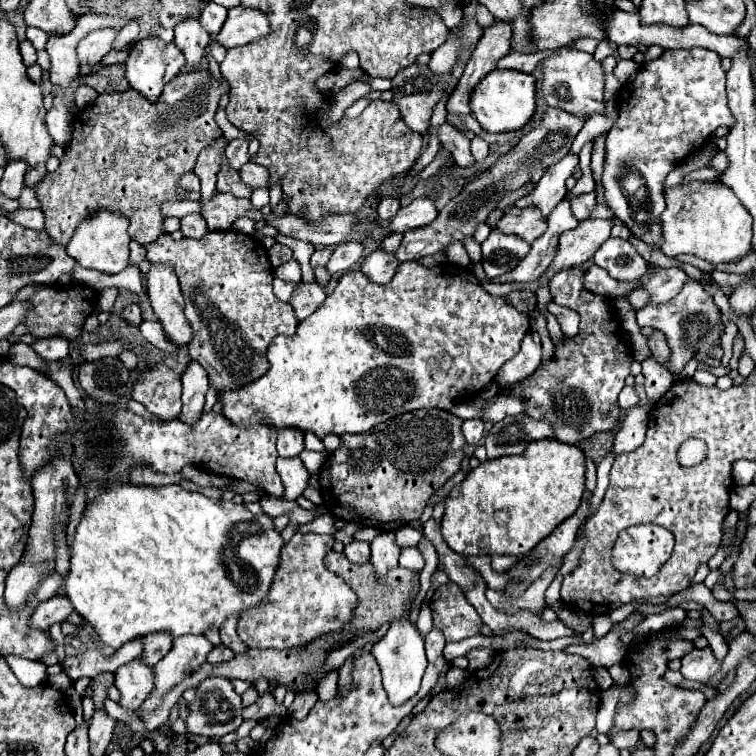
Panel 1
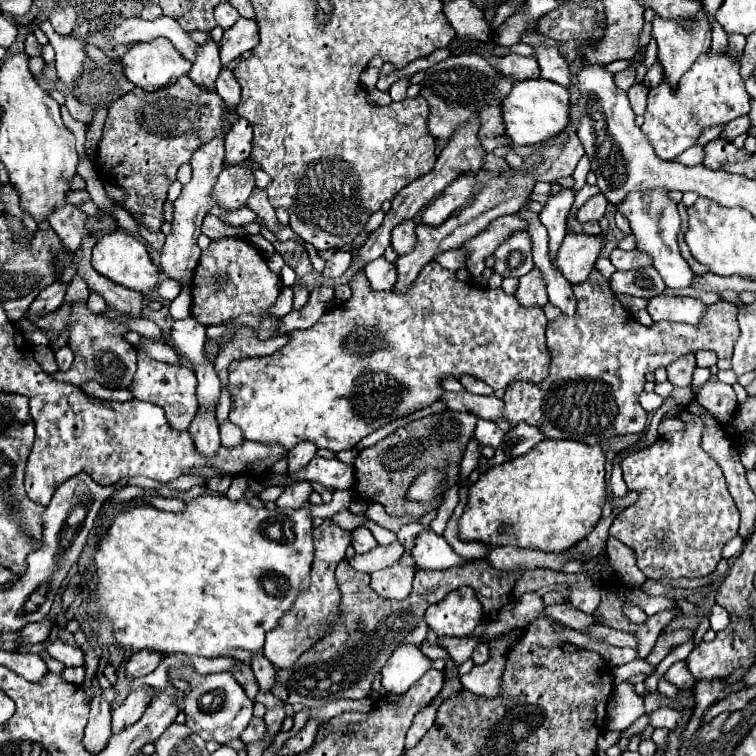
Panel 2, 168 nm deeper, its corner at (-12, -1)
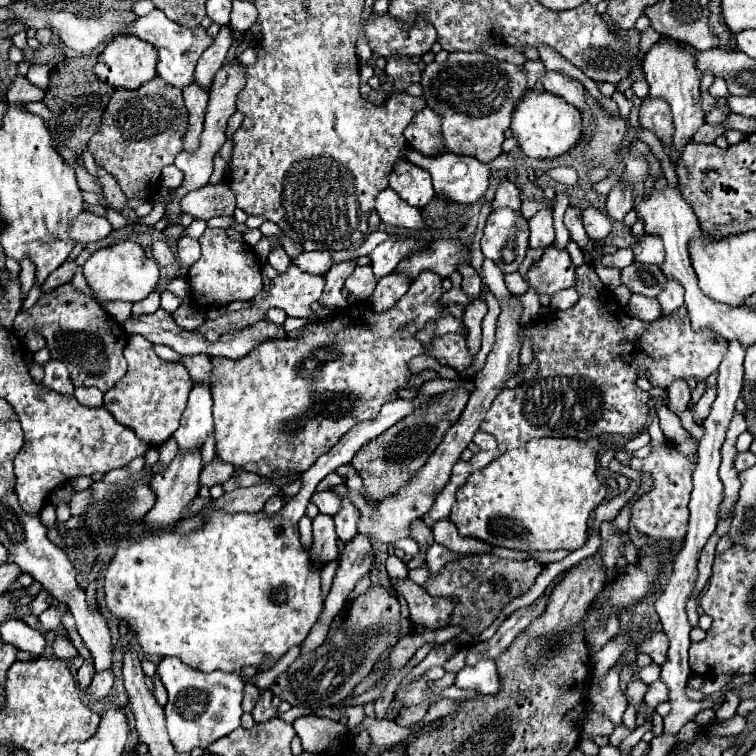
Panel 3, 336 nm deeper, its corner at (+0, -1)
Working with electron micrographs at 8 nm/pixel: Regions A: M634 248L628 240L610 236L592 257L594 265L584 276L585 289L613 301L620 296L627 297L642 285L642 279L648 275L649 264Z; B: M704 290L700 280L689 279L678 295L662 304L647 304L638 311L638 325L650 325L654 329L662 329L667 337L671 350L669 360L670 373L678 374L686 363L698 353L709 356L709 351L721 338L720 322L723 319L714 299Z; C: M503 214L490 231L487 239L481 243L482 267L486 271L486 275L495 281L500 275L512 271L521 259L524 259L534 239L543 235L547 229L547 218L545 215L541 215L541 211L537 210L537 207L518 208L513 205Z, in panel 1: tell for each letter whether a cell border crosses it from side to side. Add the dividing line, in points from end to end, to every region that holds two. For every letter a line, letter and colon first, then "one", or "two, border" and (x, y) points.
A: two, border (594, 264), (601, 266), (613, 278), (619, 280), (641, 280)
B: one
C: two, border (493, 228), (506, 234), (516, 234), (530, 244)

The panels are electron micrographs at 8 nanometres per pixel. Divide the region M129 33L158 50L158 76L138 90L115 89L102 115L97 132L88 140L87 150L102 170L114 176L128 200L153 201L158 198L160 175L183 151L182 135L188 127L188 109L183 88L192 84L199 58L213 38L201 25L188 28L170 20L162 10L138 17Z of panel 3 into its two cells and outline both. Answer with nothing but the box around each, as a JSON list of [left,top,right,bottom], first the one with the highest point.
[[129,9,213,88],[87,78,188,201]]

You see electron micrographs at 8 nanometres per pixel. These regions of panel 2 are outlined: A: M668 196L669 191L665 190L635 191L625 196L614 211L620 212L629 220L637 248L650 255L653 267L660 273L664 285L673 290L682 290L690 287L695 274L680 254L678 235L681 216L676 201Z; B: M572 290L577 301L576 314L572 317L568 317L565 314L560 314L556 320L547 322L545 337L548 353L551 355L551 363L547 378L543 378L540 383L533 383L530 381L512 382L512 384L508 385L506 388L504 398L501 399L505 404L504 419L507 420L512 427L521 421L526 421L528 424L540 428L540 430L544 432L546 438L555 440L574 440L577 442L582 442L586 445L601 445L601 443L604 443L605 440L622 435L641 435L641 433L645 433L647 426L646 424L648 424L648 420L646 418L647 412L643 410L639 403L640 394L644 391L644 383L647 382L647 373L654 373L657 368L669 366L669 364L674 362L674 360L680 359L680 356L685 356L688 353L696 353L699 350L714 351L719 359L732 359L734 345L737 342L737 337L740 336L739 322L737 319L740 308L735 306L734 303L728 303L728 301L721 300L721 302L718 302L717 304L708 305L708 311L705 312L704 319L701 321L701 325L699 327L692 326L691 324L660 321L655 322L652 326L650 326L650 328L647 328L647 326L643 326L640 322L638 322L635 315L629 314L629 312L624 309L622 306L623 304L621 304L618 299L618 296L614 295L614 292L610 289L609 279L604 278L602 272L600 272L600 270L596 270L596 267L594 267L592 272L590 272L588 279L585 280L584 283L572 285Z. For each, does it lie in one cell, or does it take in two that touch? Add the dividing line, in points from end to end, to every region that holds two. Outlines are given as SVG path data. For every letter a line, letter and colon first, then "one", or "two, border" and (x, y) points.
A: one
B: one

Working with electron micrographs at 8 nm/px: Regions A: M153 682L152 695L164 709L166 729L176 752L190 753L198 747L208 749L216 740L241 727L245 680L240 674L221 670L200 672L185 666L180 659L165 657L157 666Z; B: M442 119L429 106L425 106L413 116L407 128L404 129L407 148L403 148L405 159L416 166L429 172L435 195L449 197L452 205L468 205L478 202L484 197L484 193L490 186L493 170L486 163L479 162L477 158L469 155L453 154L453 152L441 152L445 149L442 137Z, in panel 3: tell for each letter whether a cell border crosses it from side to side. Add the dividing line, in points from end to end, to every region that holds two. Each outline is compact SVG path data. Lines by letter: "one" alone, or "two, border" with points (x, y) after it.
A: two, border (158, 671), (166, 691), (166, 702), (163, 707)
B: two, border (408, 145), (412, 150), (427, 156), (441, 154)

